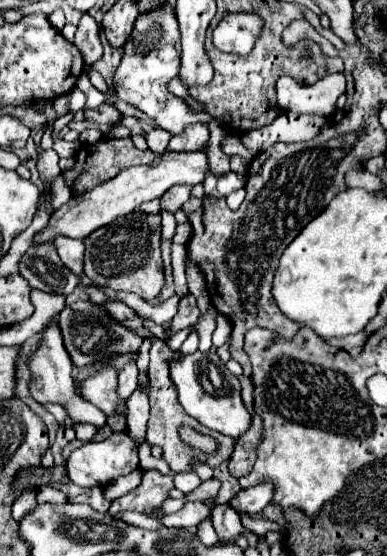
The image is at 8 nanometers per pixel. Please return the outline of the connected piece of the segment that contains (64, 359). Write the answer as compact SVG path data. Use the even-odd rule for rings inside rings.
M50 323L48 329L44 331L42 345L40 345L40 349L30 359L30 371L32 371L30 393L32 393L32 397L36 401L40 401L40 403L56 403L56 405L64 407L66 413L76 423L90 423L90 425L96 425L96 427L104 427L106 425L108 417L98 407L94 407L92 403L88 403L86 399L82 399L78 395L76 385L74 385L74 379L70 375L72 373L72 359L70 359L68 351L64 349L60 329L54 323Z

